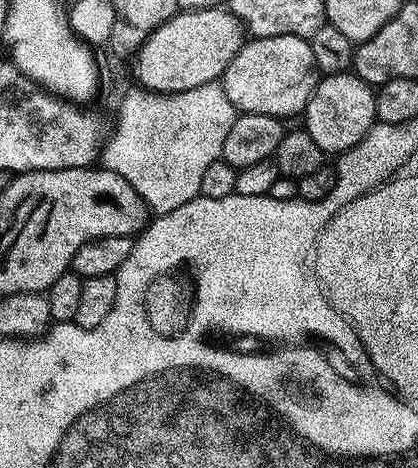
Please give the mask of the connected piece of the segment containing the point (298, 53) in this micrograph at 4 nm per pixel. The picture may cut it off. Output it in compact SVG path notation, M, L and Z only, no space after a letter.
M293 35L252 37L244 41L221 79L225 95L232 101L236 111L264 114L280 120L288 120L294 114L302 115L306 111L316 81L311 43L306 38Z

